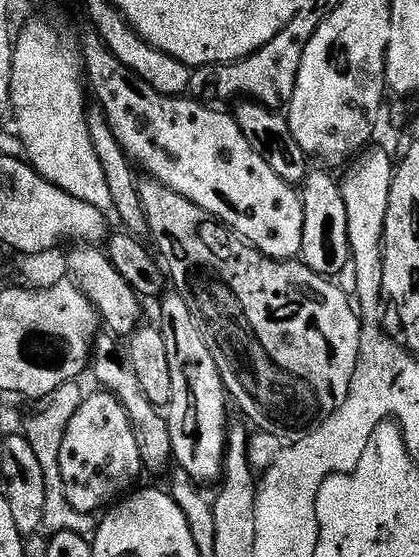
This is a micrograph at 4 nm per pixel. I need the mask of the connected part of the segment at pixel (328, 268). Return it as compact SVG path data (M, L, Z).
M314 169L303 183L301 203L305 205L303 216L303 244L300 257L316 274L330 280L336 279L351 262L349 237L347 236L347 207L343 204L343 192L338 179Z

